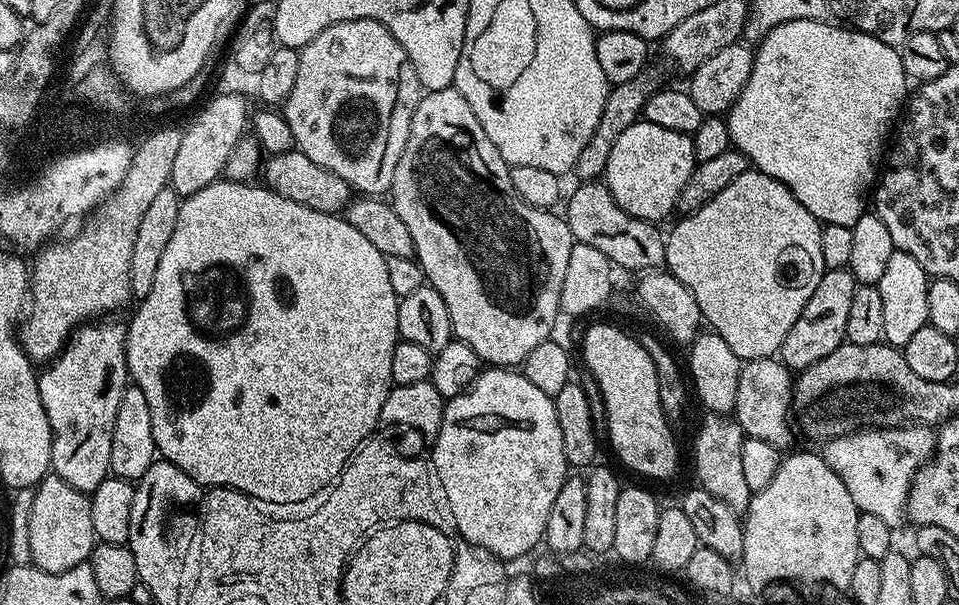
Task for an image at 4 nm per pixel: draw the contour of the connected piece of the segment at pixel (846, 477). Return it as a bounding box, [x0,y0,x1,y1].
[822,424,936,530]

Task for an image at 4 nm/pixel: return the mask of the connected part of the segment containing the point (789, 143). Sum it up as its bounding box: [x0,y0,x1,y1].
[726,20,910,228]

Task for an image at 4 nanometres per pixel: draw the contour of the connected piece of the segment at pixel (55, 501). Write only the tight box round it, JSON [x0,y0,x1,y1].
[30,474,98,572]

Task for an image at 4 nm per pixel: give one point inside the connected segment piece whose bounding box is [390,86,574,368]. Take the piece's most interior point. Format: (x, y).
(499, 263)

